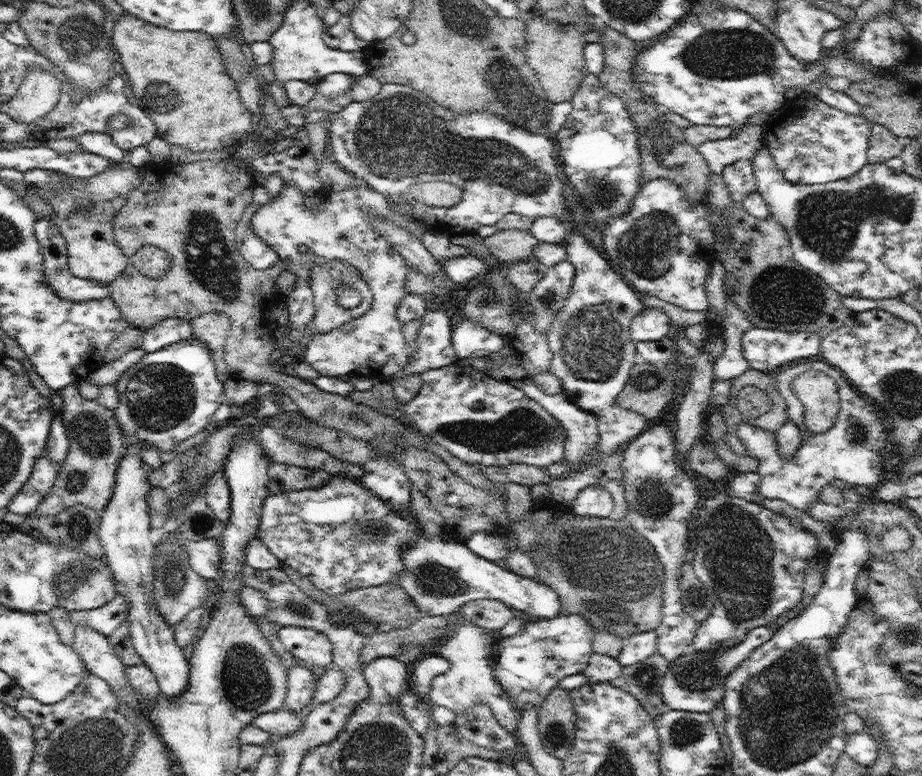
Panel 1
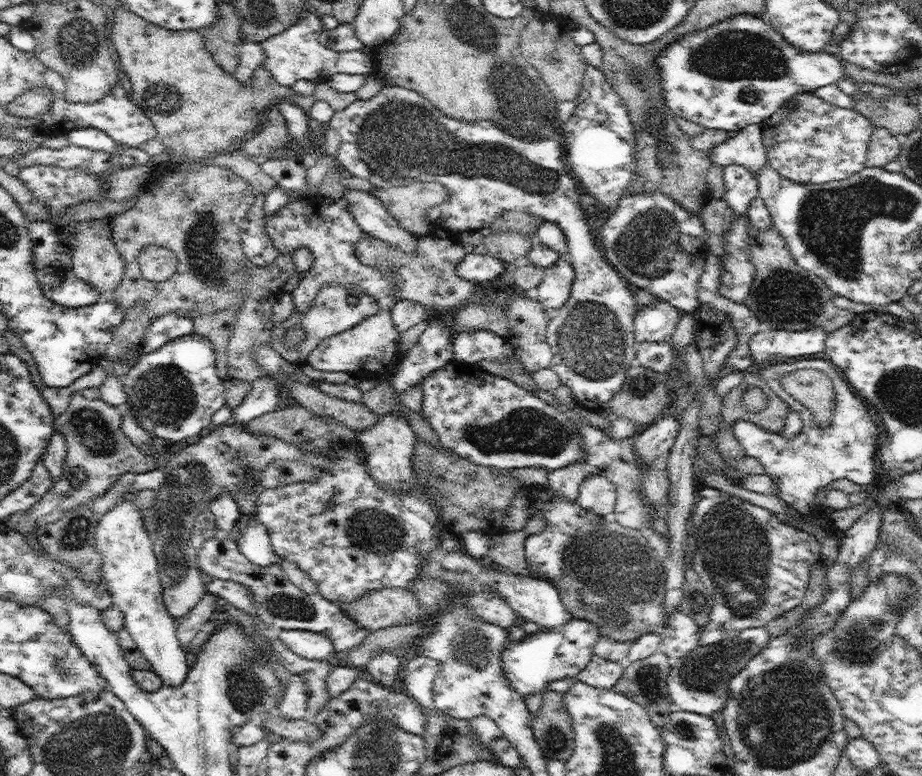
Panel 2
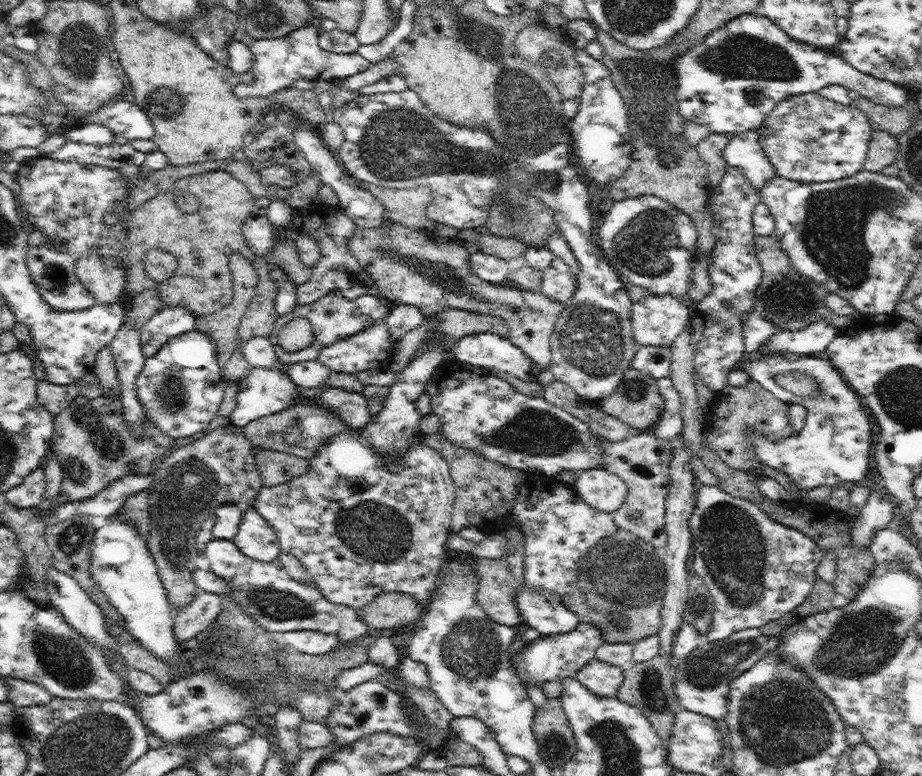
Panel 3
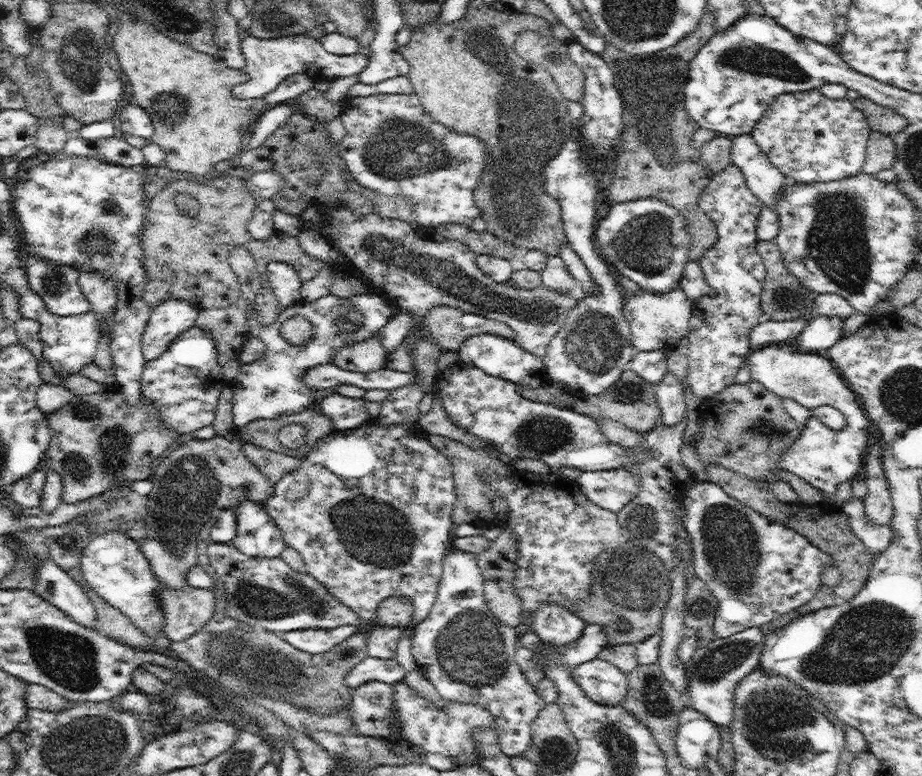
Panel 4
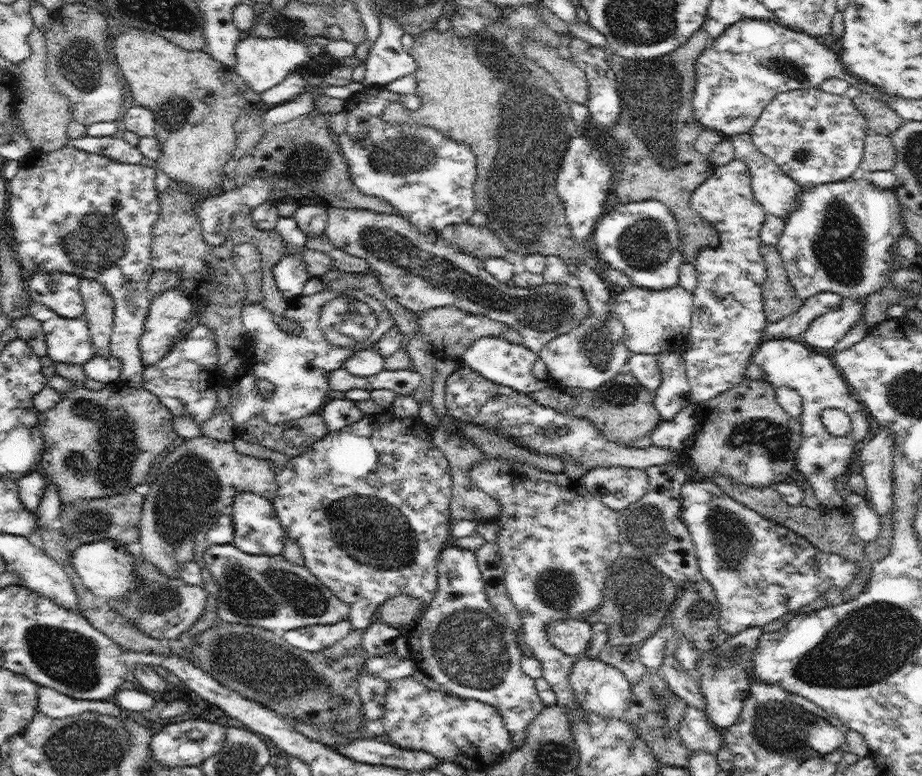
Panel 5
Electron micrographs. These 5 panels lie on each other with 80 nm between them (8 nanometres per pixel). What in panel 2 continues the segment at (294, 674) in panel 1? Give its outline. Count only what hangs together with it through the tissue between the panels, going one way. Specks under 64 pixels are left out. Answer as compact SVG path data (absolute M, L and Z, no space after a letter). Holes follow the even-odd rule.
M290 675L288 684L284 685L283 697L278 710L286 721L301 720L307 717L309 697L308 685L302 675Z

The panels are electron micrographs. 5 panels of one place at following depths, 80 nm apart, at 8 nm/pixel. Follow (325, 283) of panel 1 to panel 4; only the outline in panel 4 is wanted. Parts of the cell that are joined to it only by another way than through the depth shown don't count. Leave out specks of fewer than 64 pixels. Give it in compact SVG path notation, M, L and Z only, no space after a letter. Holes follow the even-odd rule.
M364 292L352 299L339 301L332 293L314 302L300 301L290 308L283 309L277 322L261 325L259 315L250 305L247 312L248 335L257 336L265 344L262 358L250 364L242 364L235 379L230 384L233 390L232 414L237 427L244 427L257 418L279 418L282 415L302 412L316 400L316 390L309 387L303 376L309 368L326 364L337 354L343 345L362 342L381 331L395 316L390 302L380 295ZM300 315L312 325L310 338L299 345L290 344L281 334L279 326L282 321Z

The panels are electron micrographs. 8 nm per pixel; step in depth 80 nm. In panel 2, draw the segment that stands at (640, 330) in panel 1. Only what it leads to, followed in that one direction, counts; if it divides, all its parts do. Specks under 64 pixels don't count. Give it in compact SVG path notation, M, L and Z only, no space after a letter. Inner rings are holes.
M659 301L642 307L633 320L635 339L671 342L679 320L677 309L668 302Z

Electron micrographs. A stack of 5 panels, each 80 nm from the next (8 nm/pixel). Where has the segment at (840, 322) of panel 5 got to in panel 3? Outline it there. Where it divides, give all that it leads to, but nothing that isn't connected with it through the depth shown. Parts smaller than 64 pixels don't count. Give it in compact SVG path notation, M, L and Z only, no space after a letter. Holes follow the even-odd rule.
M818 320L802 330L781 330L763 344L760 352L792 352L803 356L820 354L837 337L839 329L827 320Z

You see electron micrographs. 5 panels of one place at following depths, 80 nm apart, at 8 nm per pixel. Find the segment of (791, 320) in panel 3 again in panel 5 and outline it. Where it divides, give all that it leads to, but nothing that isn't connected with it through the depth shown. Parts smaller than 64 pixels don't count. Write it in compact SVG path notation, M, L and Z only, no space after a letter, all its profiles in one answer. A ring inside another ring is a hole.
M761 244L760 250L767 266L767 275L762 285L764 313L769 323L778 322L798 312L802 303L792 288L779 250L764 244Z

